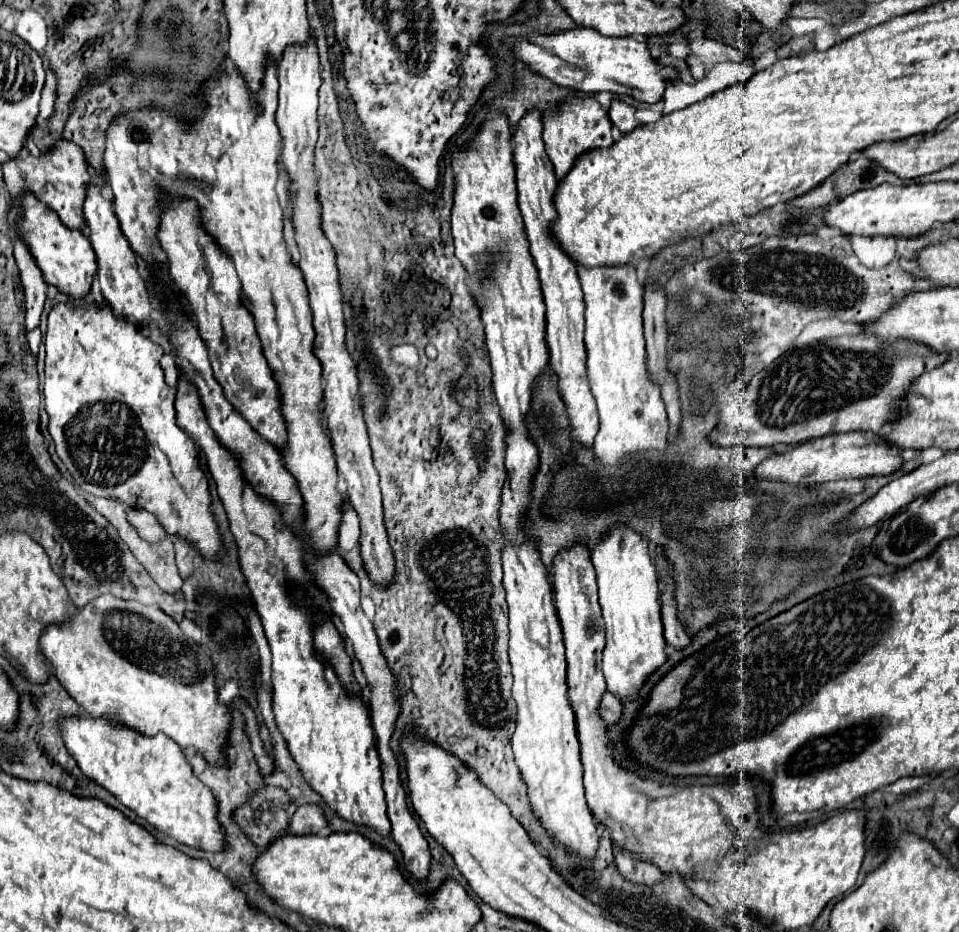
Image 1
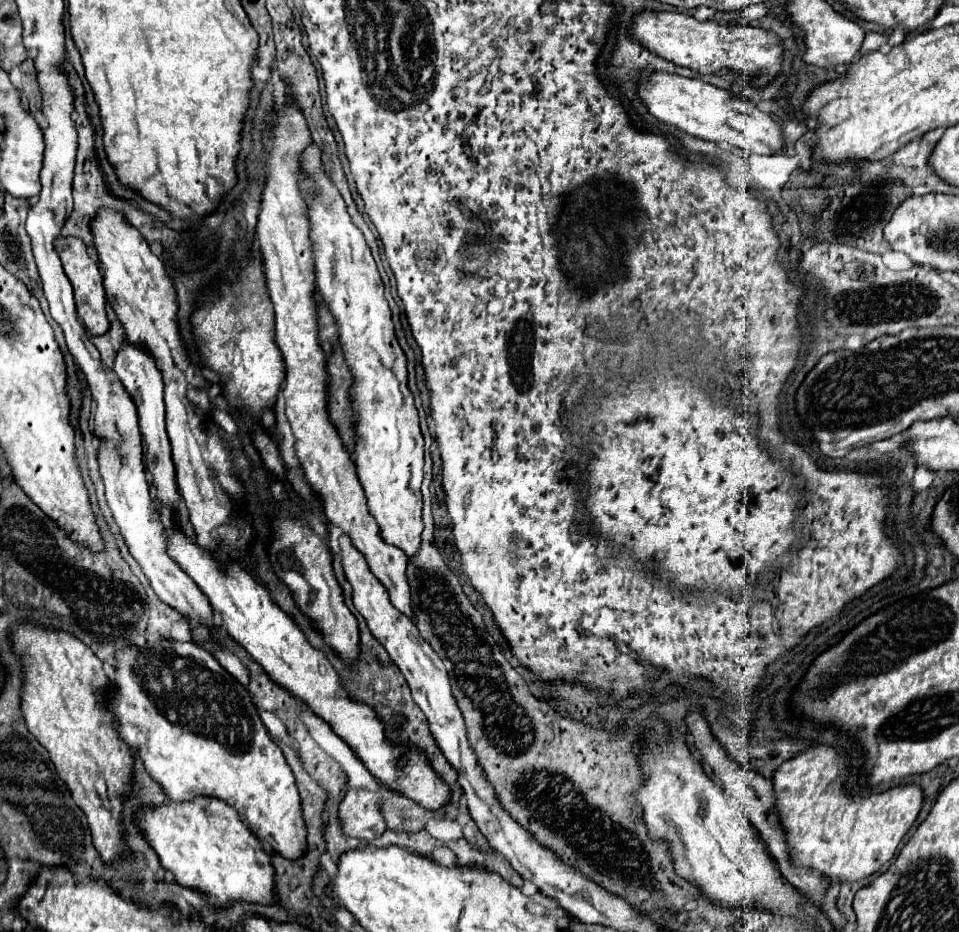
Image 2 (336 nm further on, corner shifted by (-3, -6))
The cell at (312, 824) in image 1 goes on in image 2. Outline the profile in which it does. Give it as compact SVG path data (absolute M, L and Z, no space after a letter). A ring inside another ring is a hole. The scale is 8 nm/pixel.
M349 789L339 805L341 831L347 837L373 841L383 835L385 821L379 811L379 797L367 789Z

